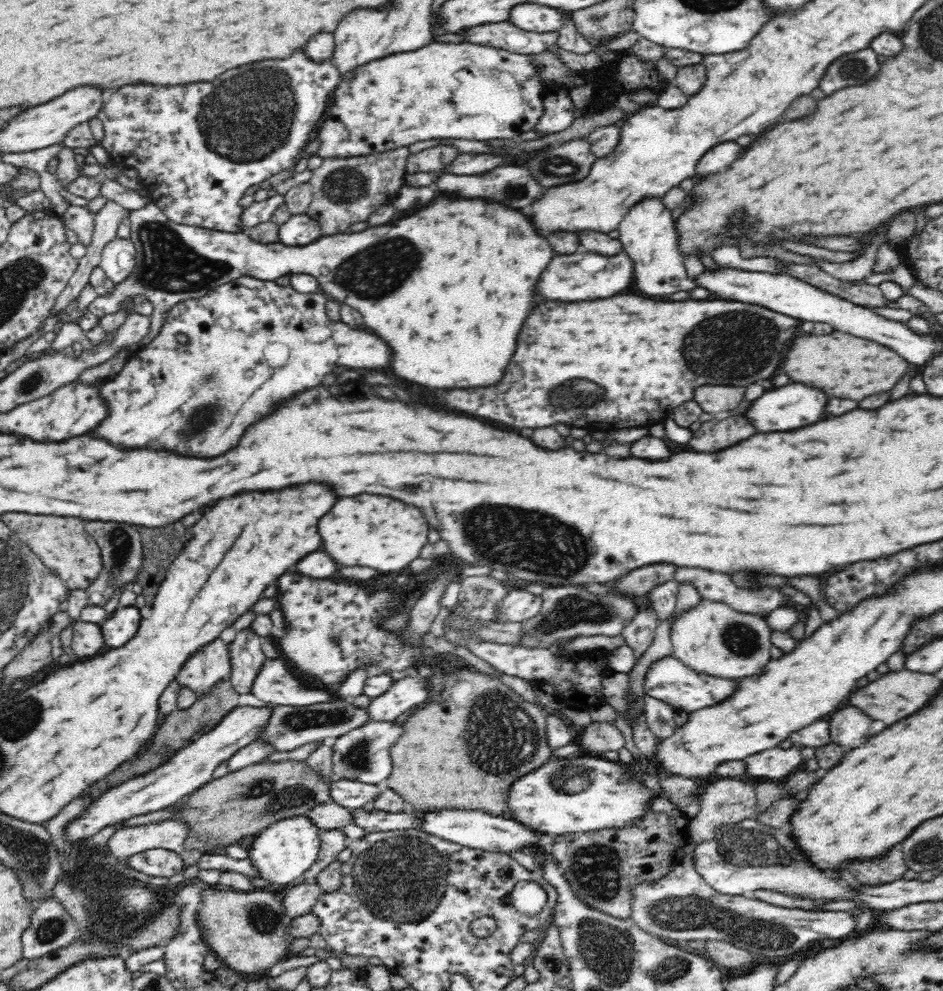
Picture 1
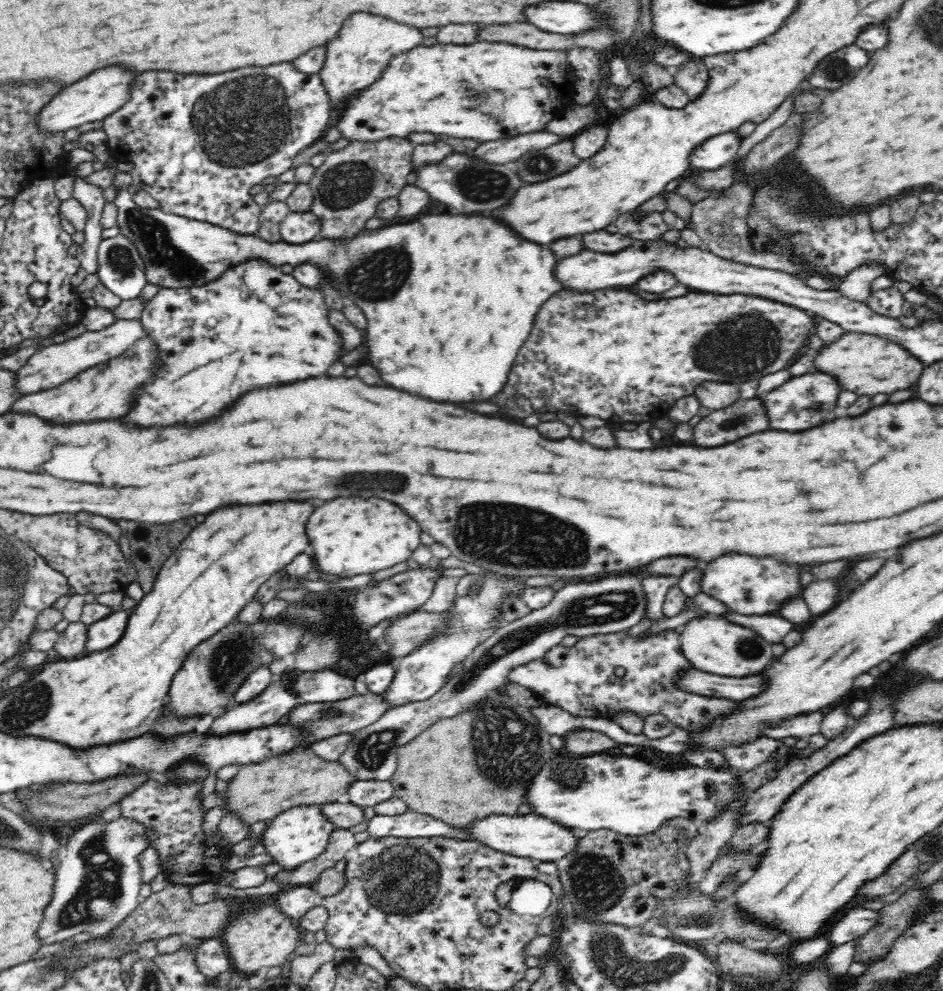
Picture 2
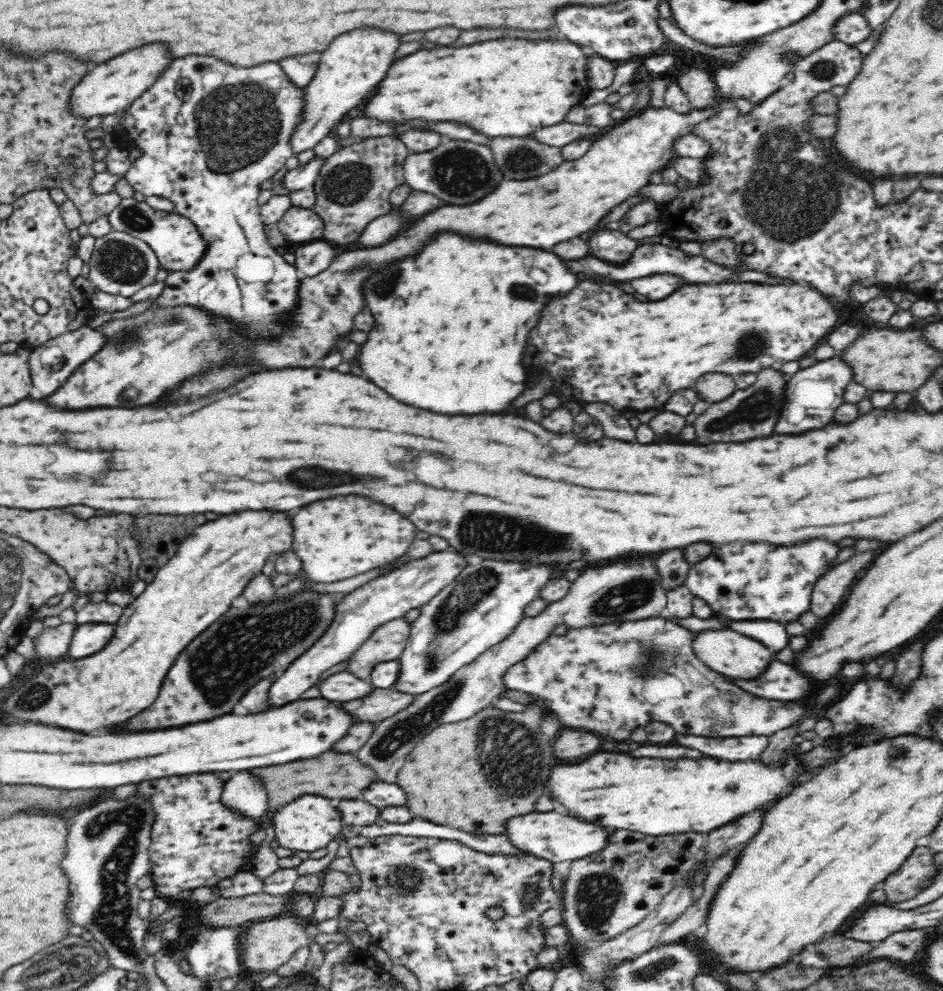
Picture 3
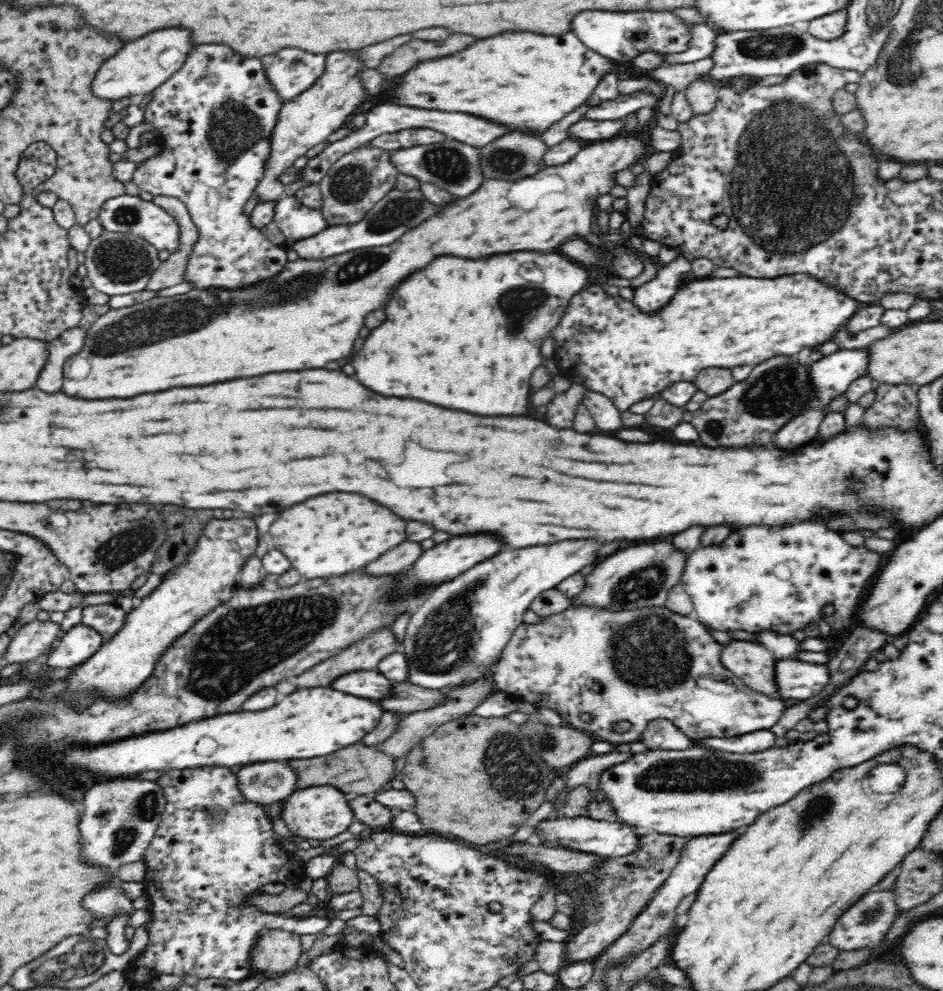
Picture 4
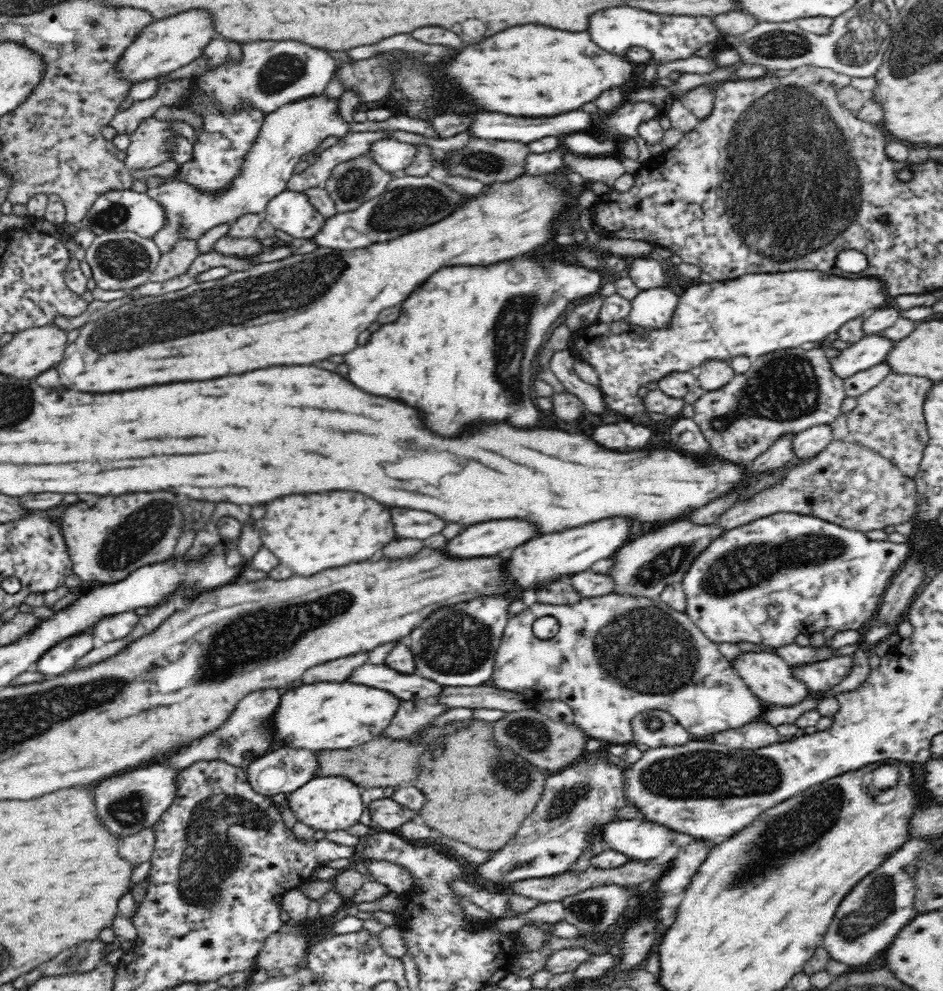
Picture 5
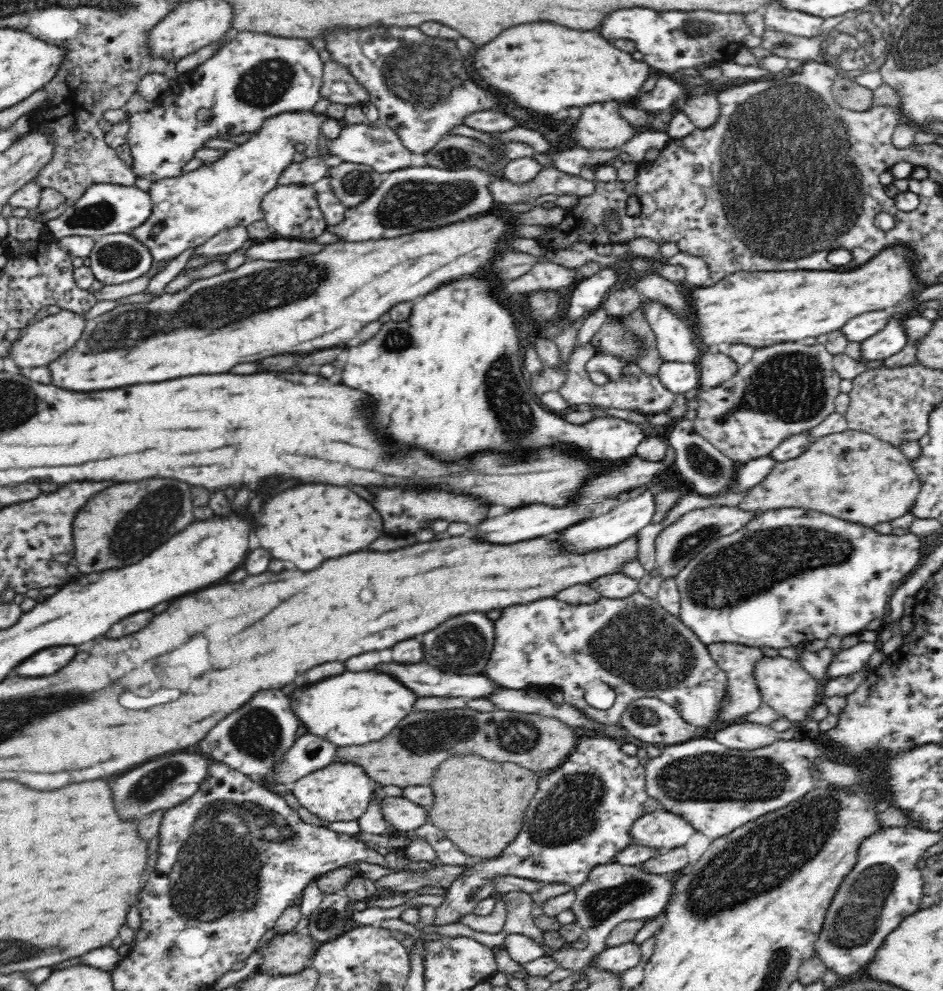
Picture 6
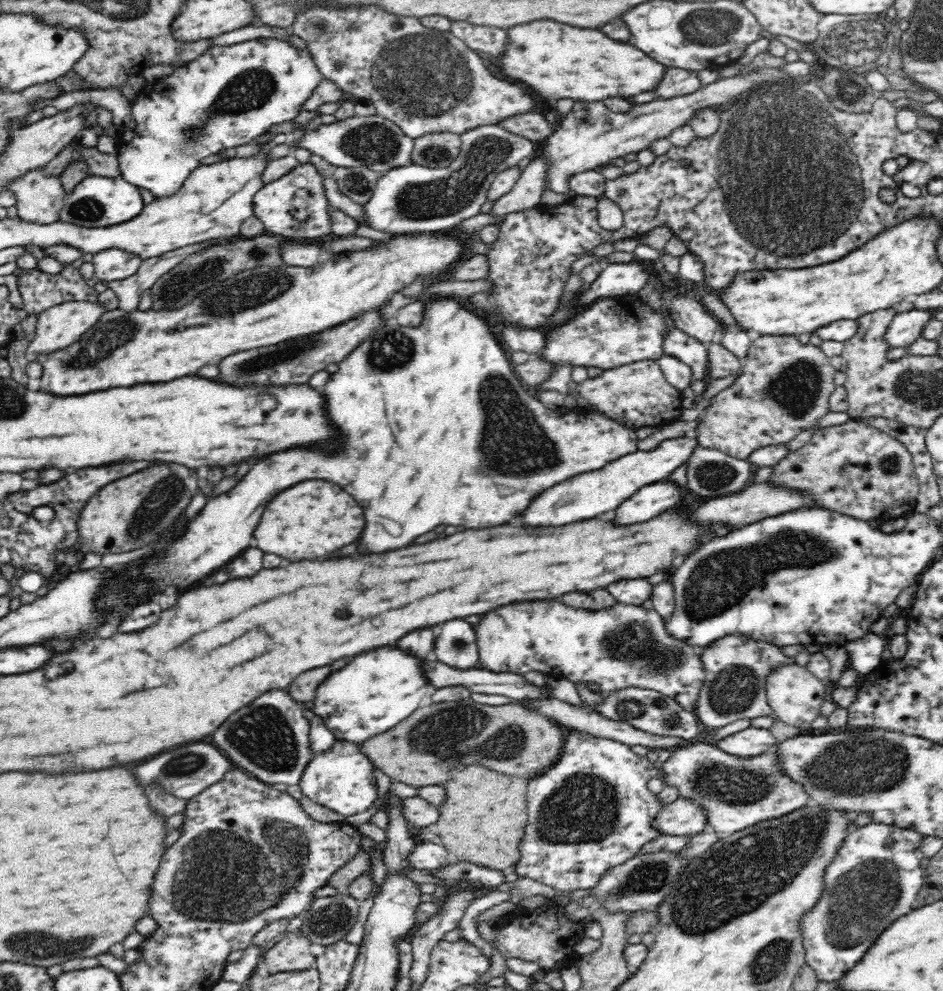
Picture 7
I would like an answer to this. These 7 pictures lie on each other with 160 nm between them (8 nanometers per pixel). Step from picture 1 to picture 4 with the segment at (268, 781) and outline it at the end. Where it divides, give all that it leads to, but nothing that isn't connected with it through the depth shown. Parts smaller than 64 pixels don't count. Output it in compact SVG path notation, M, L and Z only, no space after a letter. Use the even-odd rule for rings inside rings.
M360 742L323 757L286 761L286 765L296 773L296 790L294 791L311 786L335 786L343 793L352 792L358 796L380 791L382 784L392 778L394 764L396 762L392 761L388 755Z

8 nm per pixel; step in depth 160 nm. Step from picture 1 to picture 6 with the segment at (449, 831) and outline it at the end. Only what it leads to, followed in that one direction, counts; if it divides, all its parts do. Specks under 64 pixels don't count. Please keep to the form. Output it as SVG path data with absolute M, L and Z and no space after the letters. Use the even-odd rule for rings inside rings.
M658 809L643 814L630 828L630 844L666 851L683 847L694 828L679 814Z

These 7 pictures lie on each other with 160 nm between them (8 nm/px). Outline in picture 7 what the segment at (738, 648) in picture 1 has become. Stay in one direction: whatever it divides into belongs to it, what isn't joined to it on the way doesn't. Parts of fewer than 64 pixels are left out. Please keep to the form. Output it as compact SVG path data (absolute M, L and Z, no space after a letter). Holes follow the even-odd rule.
M797 663L782 664L770 671L766 680L766 698L773 716L784 724L809 730L810 722L820 716L822 703L828 700L826 683L813 676L807 667Z

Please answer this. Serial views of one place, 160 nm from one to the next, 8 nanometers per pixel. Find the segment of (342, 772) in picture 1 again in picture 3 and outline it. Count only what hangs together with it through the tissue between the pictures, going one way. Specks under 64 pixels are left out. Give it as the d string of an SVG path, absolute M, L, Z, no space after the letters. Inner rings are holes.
M652 558L583 569L576 580L571 582L570 590L564 598L548 604L536 616L523 617L512 630L512 634L508 634L502 642L484 650L470 664L459 668L448 682L427 693L414 696L414 700L404 710L375 723L370 738L355 752L358 761L376 772L378 780L396 782L398 770L404 766L406 754L412 750L414 742L420 742L424 734L438 728L440 724L466 720L493 705L507 690L504 674L507 674L508 669L534 653L540 643L554 635L557 626L564 624L568 629L583 629L658 617L665 614L666 594L667 591L664 591L662 585L658 583L656 565Z

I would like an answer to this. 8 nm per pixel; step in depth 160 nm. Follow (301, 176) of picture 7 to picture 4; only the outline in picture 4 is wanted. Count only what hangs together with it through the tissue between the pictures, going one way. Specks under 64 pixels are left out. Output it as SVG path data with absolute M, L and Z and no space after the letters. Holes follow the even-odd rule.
M294 195L277 201L273 221L286 239L294 241L316 236L329 226L319 209L304 205Z

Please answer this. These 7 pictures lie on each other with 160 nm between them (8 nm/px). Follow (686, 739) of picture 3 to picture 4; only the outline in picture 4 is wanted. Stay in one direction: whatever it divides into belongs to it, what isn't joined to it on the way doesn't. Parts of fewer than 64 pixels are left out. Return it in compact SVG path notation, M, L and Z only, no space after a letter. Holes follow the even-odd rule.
M757 730L733 736L730 738L703 738L693 741L693 744L714 749L716 751L736 753L736 754L752 754L768 750L775 746L776 735L768 730Z

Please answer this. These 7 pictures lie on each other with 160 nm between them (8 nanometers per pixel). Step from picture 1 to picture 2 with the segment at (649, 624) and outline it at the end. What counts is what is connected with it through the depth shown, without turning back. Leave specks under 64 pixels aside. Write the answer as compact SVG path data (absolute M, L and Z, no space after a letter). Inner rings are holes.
M648 575L642 578L642 589L646 595L646 612L644 612L644 620L649 620L651 624L663 618L663 604L665 596L670 586L678 583L679 577L666 577Z

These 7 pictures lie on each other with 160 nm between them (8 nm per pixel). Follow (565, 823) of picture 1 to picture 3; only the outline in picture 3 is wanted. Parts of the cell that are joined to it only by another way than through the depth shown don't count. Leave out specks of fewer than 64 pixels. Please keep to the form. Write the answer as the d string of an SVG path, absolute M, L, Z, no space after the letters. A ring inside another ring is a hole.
M600 752L590 756L588 760L578 764L564 764L556 762L558 766L552 768L548 778L548 790L553 800L558 800L574 817L584 819L590 823L600 825L607 830L631 830L653 837L694 830L699 833L709 833L711 830L729 824L748 814L766 806L768 802L778 801L795 785L810 778L800 776L802 765L798 759L792 758L786 764L774 763L764 765L755 761L724 762L724 760L660 760L660 758L632 758L630 754L612 754Z

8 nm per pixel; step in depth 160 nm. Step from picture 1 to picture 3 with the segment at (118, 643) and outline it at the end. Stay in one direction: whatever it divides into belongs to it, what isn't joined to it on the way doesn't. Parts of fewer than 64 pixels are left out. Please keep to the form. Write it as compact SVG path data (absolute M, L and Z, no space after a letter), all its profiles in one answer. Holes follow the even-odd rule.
M86 623L75 628L66 658L80 659L100 652L114 636L115 625Z

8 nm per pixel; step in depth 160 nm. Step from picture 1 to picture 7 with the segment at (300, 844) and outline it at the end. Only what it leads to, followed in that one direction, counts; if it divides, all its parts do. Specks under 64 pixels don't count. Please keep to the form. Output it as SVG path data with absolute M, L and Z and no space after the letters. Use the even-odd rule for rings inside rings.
M337 740L328 752L312 757L298 785L304 797L345 818L360 814L372 807L376 794L378 794L375 775L374 765L370 759L366 758L366 755L360 753L357 744Z

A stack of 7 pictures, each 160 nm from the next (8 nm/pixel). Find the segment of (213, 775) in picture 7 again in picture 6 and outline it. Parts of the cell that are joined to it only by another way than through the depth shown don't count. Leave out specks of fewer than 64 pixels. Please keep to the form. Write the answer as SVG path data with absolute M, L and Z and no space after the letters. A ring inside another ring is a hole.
M196 753L174 754L158 758L154 762L146 762L116 778L112 782L112 802L120 820L140 820L140 816L157 810L168 810L184 802L198 790L200 782L206 778L210 761L212 760L208 757Z

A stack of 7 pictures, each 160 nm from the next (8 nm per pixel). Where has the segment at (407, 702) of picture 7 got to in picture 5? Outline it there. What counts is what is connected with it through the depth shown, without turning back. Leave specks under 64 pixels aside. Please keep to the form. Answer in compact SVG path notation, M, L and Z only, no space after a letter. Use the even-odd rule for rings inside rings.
M352 682L306 684L282 696L278 710L270 718L270 732L274 732L270 742L280 742L282 747L290 749L316 752L351 749L380 736L390 724L400 701L384 690Z

